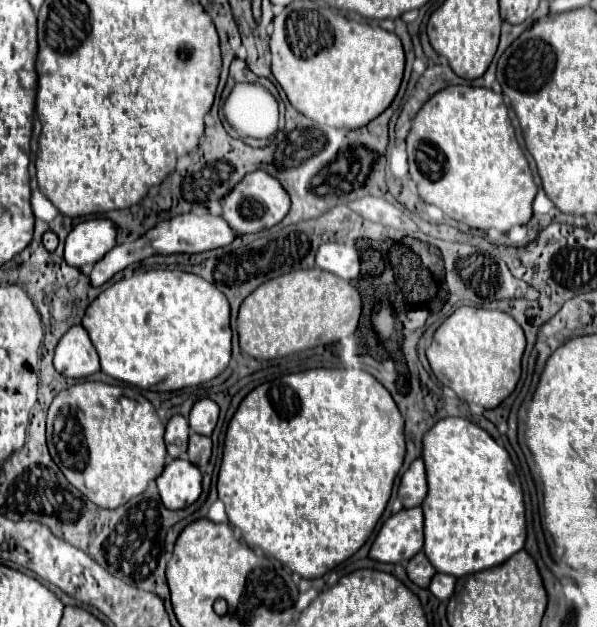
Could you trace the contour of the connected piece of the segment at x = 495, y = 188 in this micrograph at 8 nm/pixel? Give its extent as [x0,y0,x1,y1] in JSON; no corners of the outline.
[407,85,537,233]

